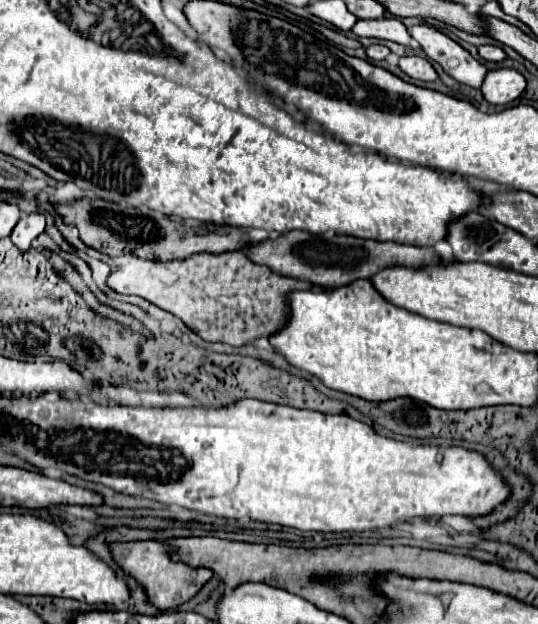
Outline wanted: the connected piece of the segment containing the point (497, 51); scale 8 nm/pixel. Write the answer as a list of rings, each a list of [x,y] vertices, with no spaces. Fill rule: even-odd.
[[[481,46],[479,48],[479,56],[483,60],[491,60],[491,62],[503,62],[507,56],[499,46]]]

